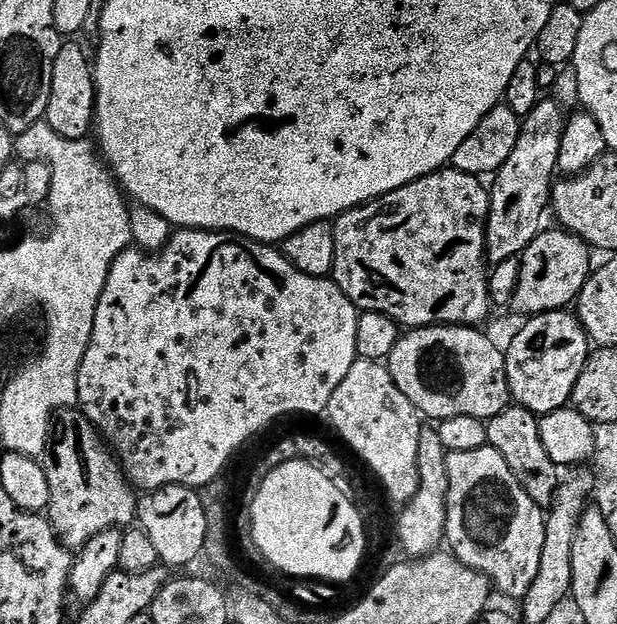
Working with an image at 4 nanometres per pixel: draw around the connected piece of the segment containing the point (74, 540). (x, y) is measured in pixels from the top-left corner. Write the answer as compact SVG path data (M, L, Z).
M70 407L56 414L43 464L51 487L47 520L61 544L70 550L80 550L103 531L136 522L138 494L121 472L116 456L80 408Z

